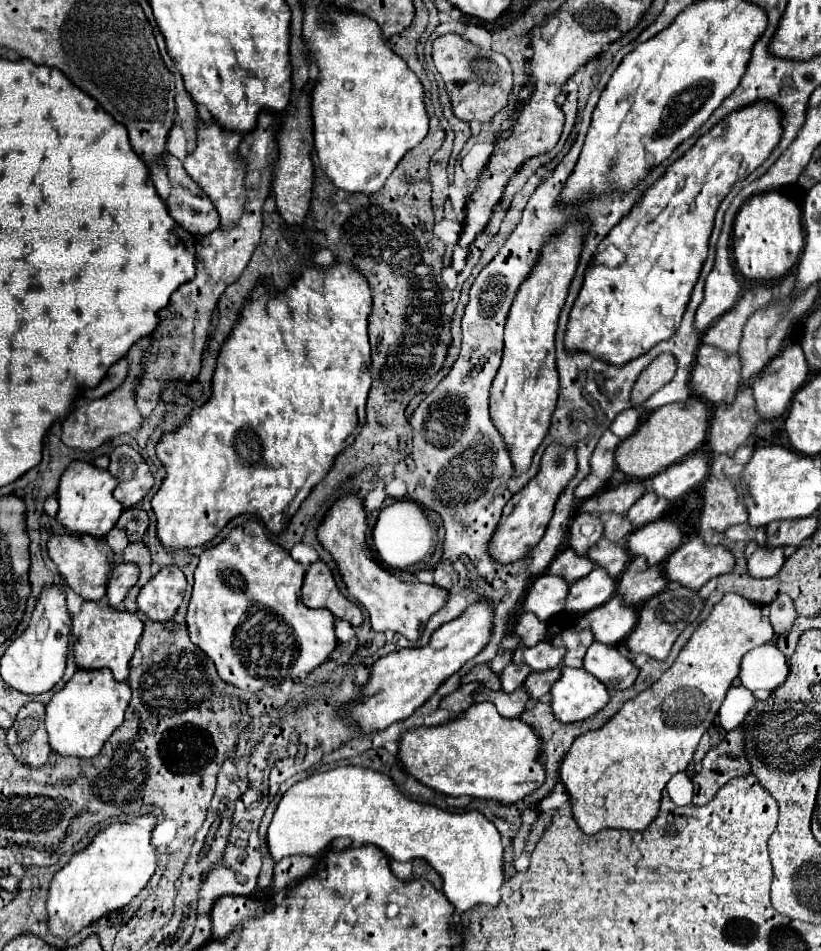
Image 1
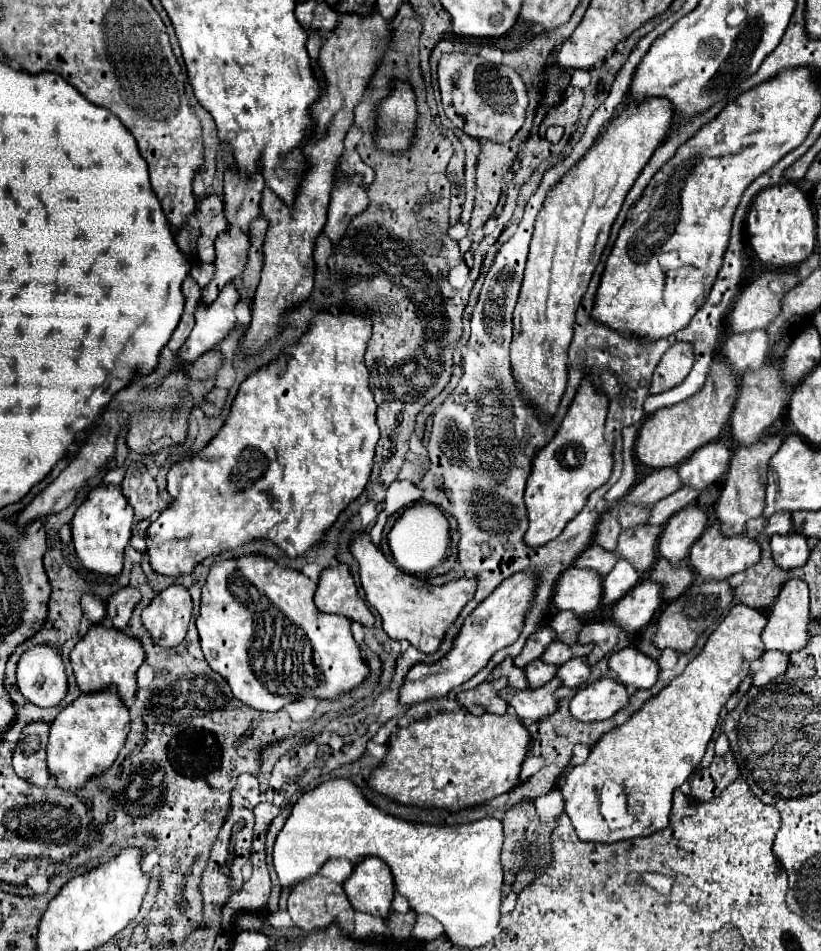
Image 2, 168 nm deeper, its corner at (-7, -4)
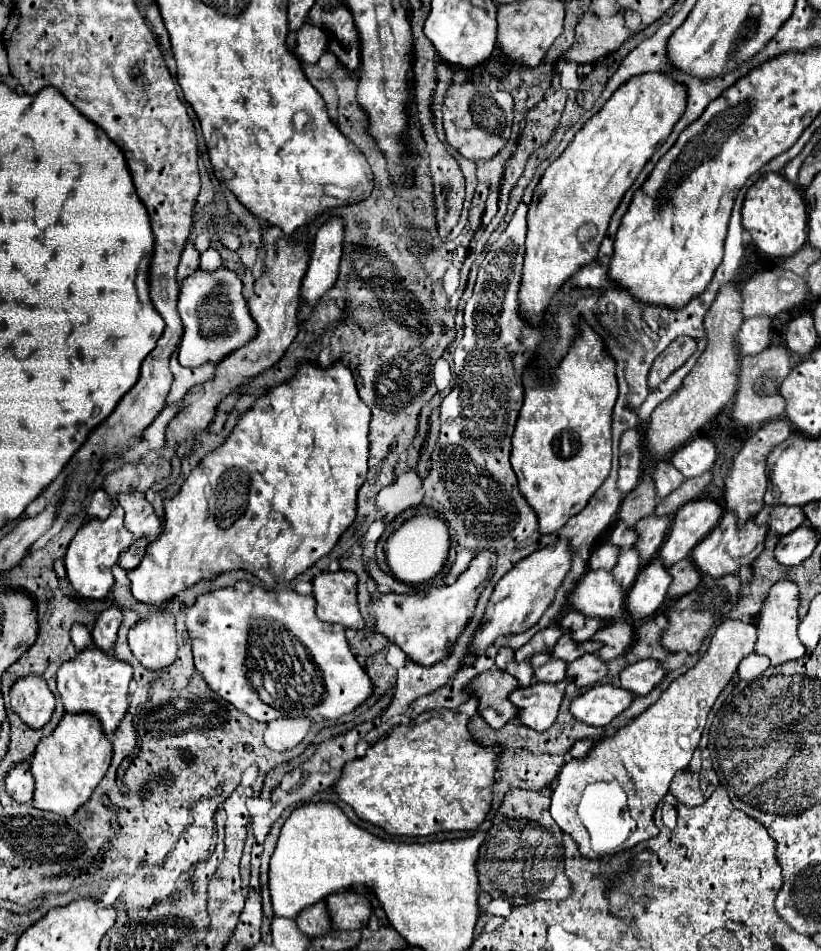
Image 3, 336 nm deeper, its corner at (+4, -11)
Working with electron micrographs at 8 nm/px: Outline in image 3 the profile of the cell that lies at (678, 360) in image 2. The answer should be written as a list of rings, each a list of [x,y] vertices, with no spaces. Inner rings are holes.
[[[679,336],[679,338],[675,338],[675,340],[655,358],[655,362],[653,362],[651,370],[649,370],[649,378],[647,378],[649,390],[655,390],[655,388],[657,388],[661,382],[665,382],[675,370],[679,370],[679,368],[687,362],[687,358],[695,352],[695,348],[697,348],[697,344],[695,344],[693,338],[689,338],[689,336]]]

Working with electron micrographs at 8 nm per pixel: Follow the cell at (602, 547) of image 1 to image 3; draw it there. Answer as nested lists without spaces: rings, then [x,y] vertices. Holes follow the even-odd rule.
[[[647,516],[643,520],[637,522],[635,532],[637,532],[637,542],[633,544],[633,548],[639,552],[641,564],[651,562],[651,558],[657,556],[657,548],[663,544],[667,530],[669,530],[669,516],[657,518],[657,516]]]

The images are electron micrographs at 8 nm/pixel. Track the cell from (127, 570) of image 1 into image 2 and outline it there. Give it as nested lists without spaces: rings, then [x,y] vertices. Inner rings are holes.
[[[124,587],[108,599],[106,613],[112,619],[114,629],[120,629],[120,631],[126,629],[132,609],[138,605],[138,601],[140,601],[140,591],[132,589],[132,587]]]

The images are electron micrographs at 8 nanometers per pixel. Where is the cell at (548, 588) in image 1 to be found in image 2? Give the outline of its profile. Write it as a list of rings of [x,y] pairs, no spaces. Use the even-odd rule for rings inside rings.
[[[570,567],[566,573],[562,573],[558,581],[558,589],[554,595],[556,609],[570,609],[578,615],[598,609],[604,597],[602,581],[602,575],[594,569]]]

